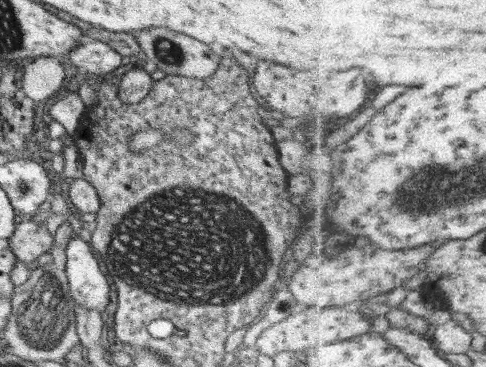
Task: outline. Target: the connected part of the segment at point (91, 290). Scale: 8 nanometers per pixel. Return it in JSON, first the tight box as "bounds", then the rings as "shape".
{"bounds":[65,233,110,312],"shape":[[[74,233],[65,247],[65,255],[65,276],[75,305],[103,312],[110,286],[101,271],[99,259]]]}

